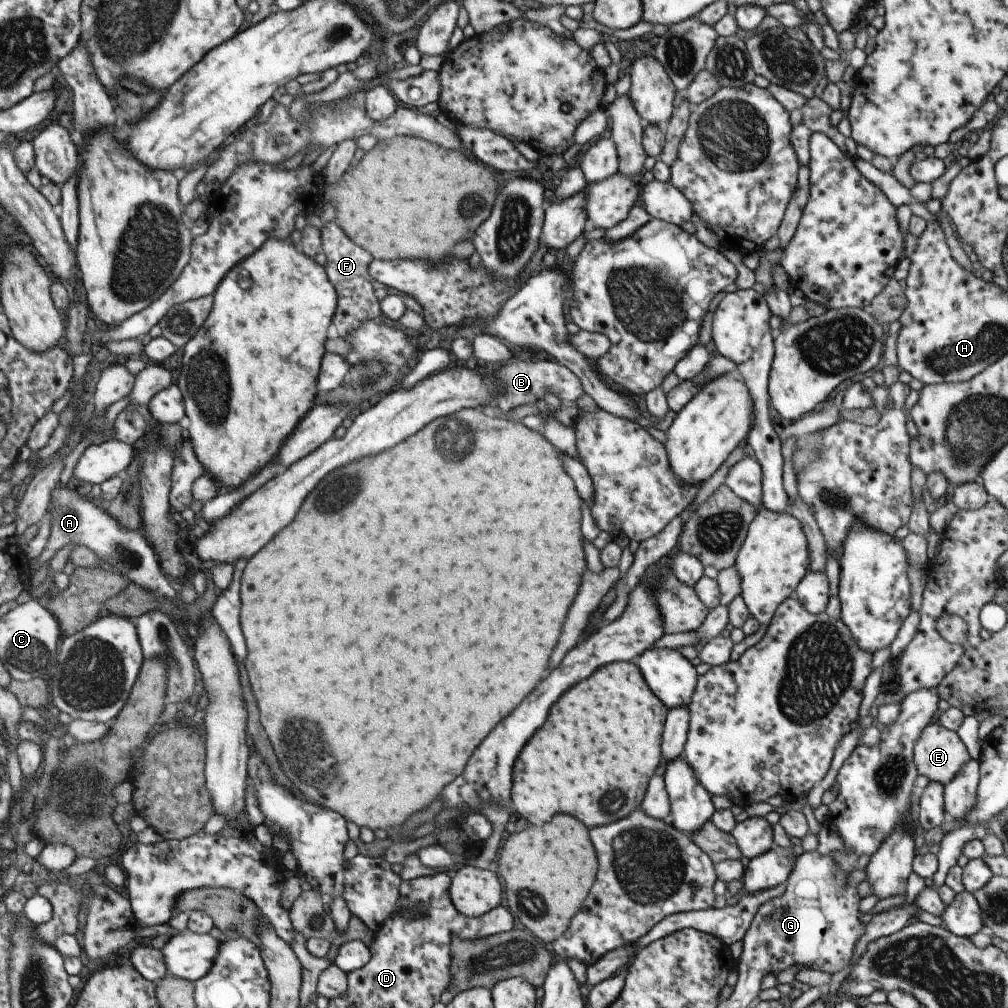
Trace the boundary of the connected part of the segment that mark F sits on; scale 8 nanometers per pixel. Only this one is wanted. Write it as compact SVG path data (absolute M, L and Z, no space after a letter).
M335 220L322 226L320 239L320 250L325 256L325 265L322 269L335 289L337 297L332 323L339 338L344 338L347 333L357 329L364 321L379 320L382 314L378 300L373 295L371 282L369 282L368 264L373 258L349 240Z

